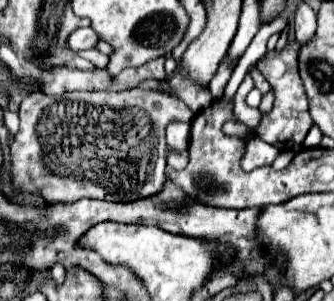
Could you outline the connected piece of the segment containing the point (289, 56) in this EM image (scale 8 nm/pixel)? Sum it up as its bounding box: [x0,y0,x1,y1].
[256,41,314,149]

